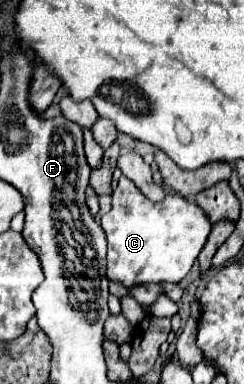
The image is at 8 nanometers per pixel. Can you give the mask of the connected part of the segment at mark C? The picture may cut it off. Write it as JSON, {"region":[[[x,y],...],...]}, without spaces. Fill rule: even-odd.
{"region":[[[124,175],[120,177],[116,191],[112,191],[112,209],[100,223],[108,237],[106,277],[120,281],[126,287],[160,281],[180,283],[192,269],[212,229],[208,215],[204,215],[196,203],[190,203],[180,195],[166,195],[160,203],[152,203]]]}

